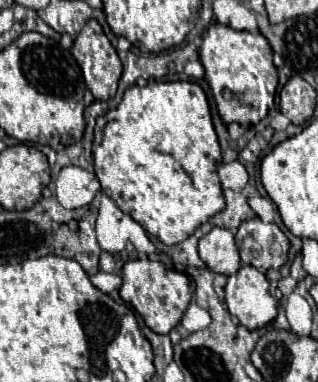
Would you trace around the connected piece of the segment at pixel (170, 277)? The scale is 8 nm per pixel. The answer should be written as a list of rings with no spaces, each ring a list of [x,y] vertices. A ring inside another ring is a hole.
[[[129,260],[123,266],[123,286],[119,290],[121,298],[133,306],[145,320],[145,324],[157,332],[157,334],[169,334],[171,328],[175,328],[187,310],[191,298],[193,298],[193,288],[191,288],[191,278],[187,274],[169,270],[161,262],[151,262],[151,260]]]

